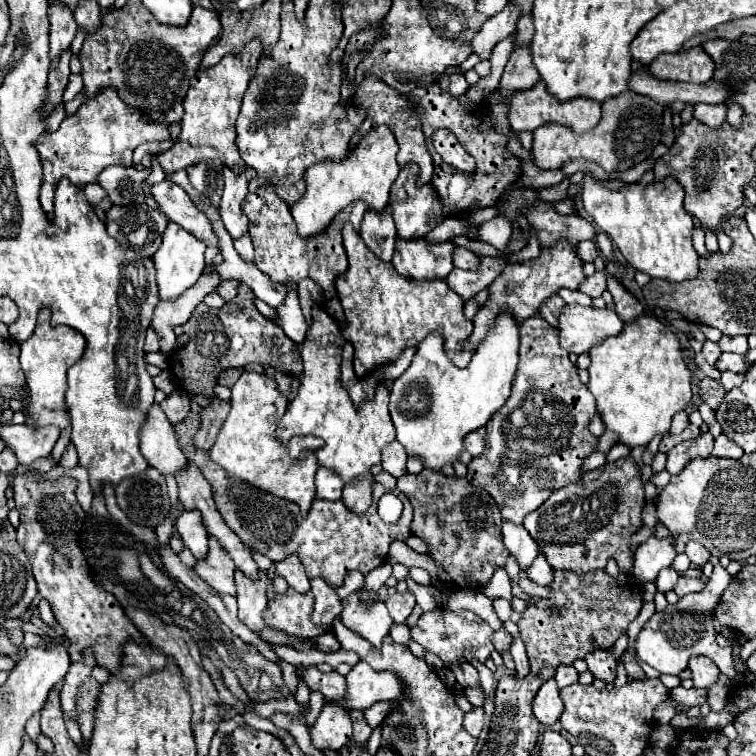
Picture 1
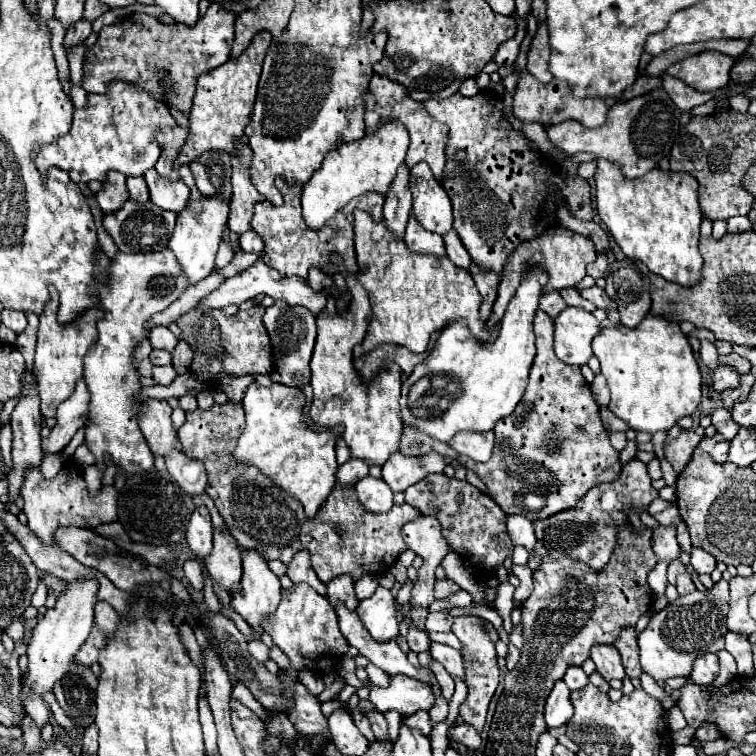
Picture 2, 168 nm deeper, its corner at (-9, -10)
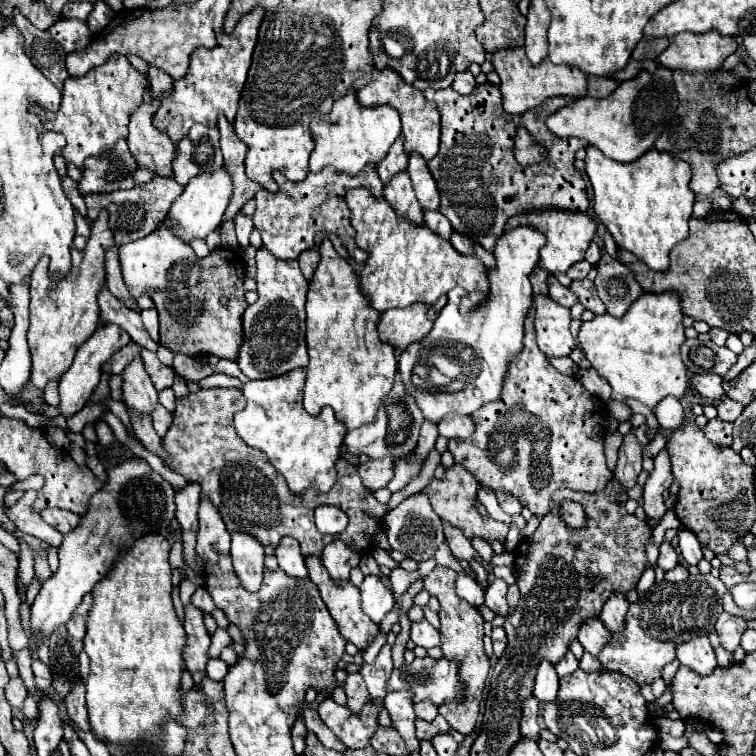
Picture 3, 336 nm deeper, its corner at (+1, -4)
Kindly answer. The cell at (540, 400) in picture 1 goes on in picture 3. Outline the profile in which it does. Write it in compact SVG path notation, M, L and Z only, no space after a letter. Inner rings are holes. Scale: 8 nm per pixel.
M532 307L526 315L524 331L524 349L518 357L514 357L508 367L500 399L478 409L472 415L472 421L476 423L476 433L468 439L448 441L448 451L454 455L458 465L468 469L476 477L480 485L486 485L492 491L514 495L518 497L522 507L528 507L536 517L544 517L544 513L550 511L552 493L560 489L596 493L604 489L606 483L612 479L612 471L608 469L604 457L604 414L608 412L606 407L604 409L602 399L588 393L574 377L566 377L556 371L548 357L538 349Z

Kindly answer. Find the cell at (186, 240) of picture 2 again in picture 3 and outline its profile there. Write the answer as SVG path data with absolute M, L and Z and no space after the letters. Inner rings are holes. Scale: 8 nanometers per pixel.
M220 169L216 173L200 173L200 175L196 175L184 187L182 195L170 207L170 213L168 213L168 219L172 221L170 231L188 245L194 239L204 239L208 233L218 229L218 225L222 223L222 215L226 211L230 195L232 195L232 179L228 177L228 173L224 173L224 169Z

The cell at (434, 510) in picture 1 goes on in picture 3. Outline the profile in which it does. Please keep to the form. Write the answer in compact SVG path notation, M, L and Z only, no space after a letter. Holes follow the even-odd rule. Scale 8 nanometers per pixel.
M454 465L450 469L446 469L444 479L432 479L422 491L430 499L434 511L438 513L438 517L442 521L450 523L452 527L458 527L468 539L482 537L486 543L504 541L506 539L506 533L508 533L508 525L480 515L478 505L476 505L476 489L478 489L478 481L464 467Z

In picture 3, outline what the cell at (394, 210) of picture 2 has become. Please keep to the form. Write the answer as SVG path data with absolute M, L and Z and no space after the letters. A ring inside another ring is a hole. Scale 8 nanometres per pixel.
M398 137L398 139L394 141L394 145L390 147L388 155L386 155L386 157L380 161L380 165L378 165L378 175L380 175L380 179L382 179L384 185L388 185L388 181L390 181L394 175L398 175L400 171L404 171L406 165L408 165L408 155L404 153L402 143L404 143L404 137Z

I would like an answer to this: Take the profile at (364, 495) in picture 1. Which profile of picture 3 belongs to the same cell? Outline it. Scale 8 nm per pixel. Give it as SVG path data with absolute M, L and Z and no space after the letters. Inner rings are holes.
M370 459L368 463L360 465L358 473L360 473L362 485L372 493L386 487L390 477L394 475L394 461L396 459Z

